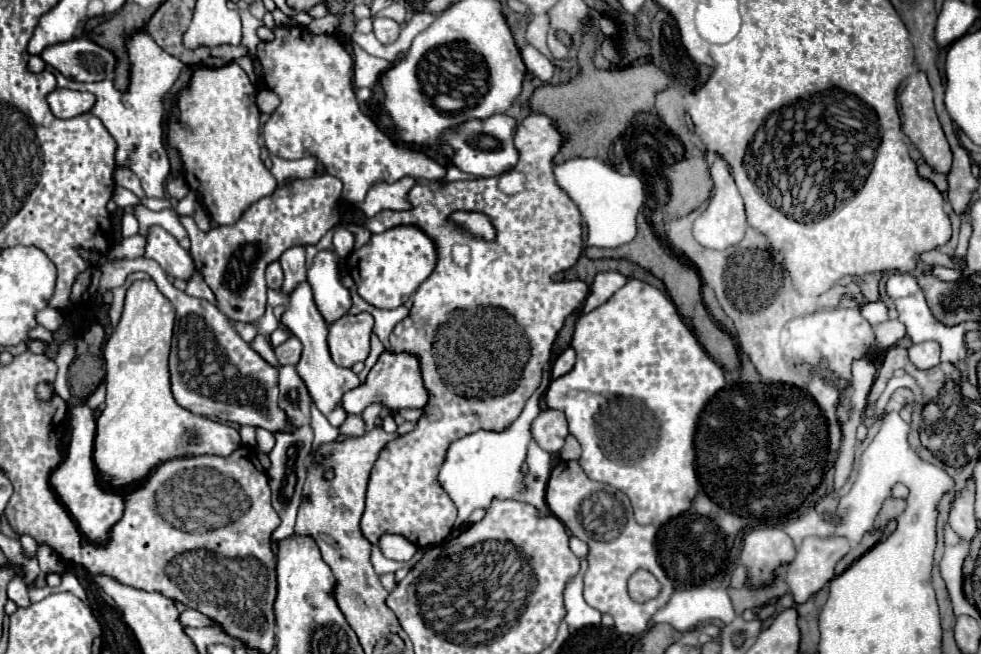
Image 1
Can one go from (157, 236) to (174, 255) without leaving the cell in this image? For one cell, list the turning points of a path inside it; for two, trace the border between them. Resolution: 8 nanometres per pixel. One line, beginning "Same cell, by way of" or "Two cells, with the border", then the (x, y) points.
Same cell, by way of (172, 241)

